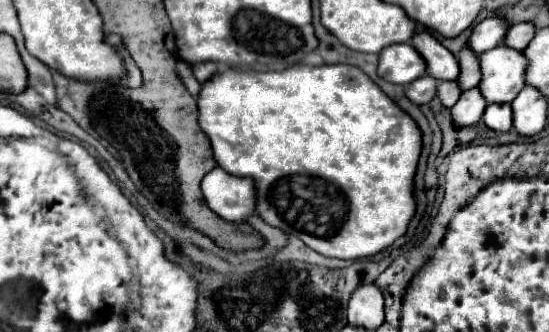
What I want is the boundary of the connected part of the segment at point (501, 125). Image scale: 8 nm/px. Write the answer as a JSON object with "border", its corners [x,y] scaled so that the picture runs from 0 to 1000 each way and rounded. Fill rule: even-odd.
{"border":[[[925,310],[918,316],[889,316],[882,334],[882,370],[896,395],[925,395],[933,383],[933,328]]]}

